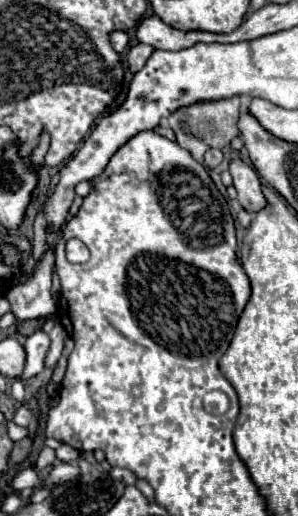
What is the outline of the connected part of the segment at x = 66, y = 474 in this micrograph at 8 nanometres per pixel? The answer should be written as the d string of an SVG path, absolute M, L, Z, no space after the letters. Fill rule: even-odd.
M56 462L48 474L46 484L62 484L62 482L70 482L76 480L80 474L80 468L76 464L68 464L68 462Z

